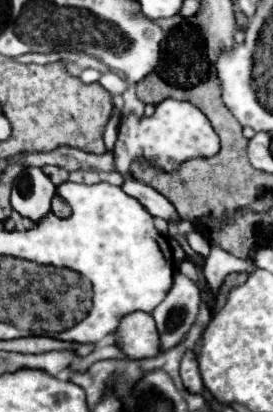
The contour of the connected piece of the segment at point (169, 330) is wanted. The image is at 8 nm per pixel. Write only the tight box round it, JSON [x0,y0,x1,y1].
[153,271,199,351]

